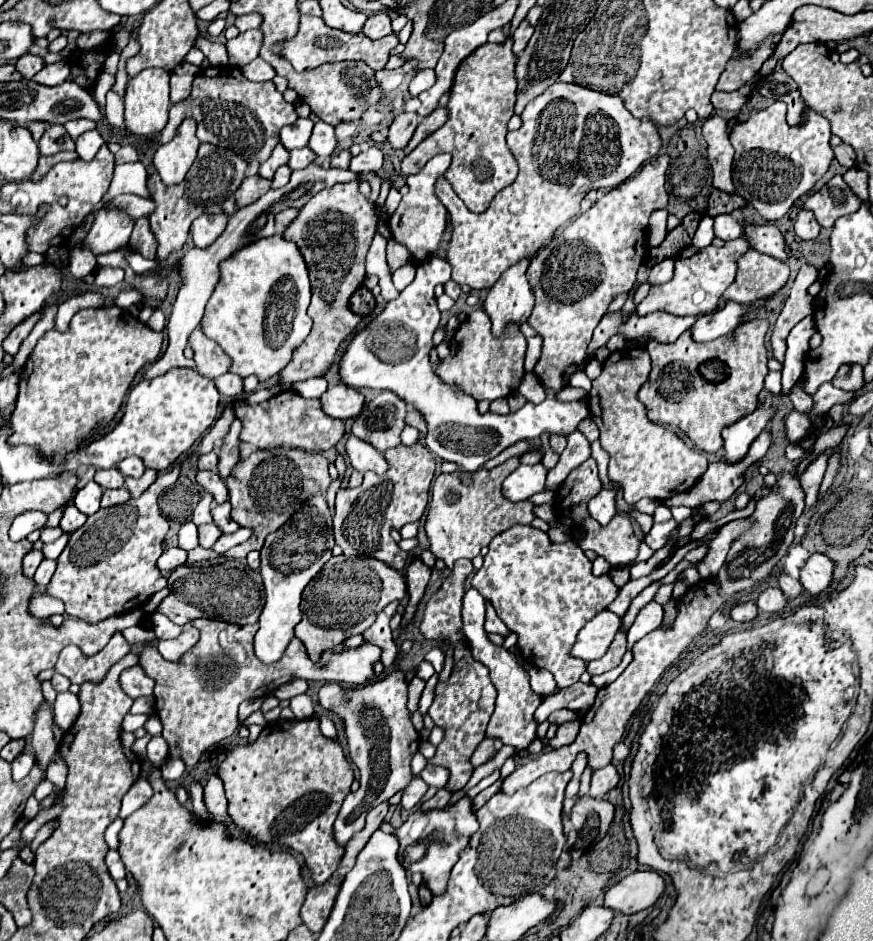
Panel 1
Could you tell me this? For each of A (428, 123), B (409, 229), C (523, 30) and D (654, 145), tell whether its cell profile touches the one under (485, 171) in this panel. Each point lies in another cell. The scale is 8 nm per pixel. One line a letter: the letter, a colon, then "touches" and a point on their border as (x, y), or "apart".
A: touches (438, 127)
B: touches (433, 157)
C: touches (512, 47)
D: touches (497, 192)

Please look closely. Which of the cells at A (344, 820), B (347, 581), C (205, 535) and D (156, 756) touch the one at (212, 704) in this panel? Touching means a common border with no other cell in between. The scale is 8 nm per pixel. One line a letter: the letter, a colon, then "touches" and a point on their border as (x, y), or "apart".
A: touches (365, 682)
B: touches (307, 652)
C: apart
D: touches (165, 739)

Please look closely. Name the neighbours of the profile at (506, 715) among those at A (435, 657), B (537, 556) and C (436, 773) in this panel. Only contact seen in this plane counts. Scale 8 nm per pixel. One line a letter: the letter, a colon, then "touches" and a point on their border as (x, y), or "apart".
A: apart
B: touches (479, 591)
C: apart

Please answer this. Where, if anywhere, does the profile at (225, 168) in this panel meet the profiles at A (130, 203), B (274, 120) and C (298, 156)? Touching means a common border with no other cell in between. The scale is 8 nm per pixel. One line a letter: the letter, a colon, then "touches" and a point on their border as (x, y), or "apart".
A: touches (154, 206)
B: touches (228, 148)
C: apart

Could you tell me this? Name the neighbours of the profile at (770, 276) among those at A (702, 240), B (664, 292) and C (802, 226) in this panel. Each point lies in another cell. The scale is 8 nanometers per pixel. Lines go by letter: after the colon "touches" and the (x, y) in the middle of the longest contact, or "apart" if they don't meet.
A: apart
B: touches (734, 277)
C: apart

